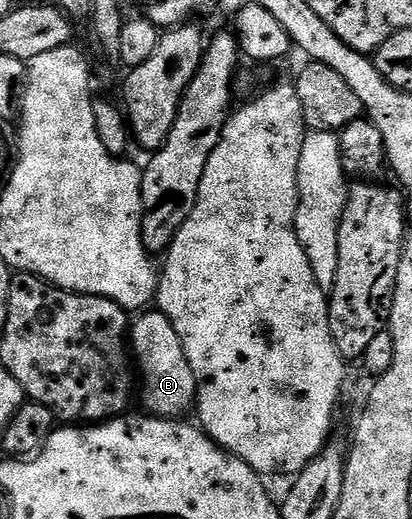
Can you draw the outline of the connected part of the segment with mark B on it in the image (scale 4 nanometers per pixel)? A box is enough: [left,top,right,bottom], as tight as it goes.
[130,312,196,420]

